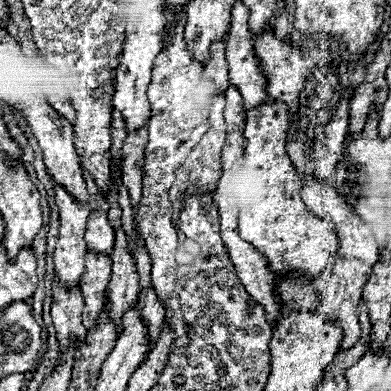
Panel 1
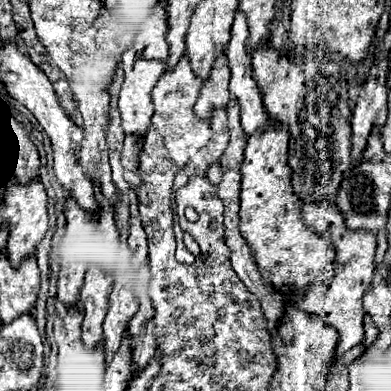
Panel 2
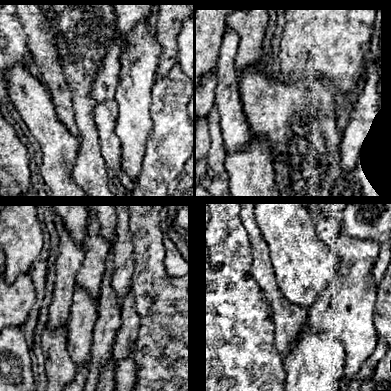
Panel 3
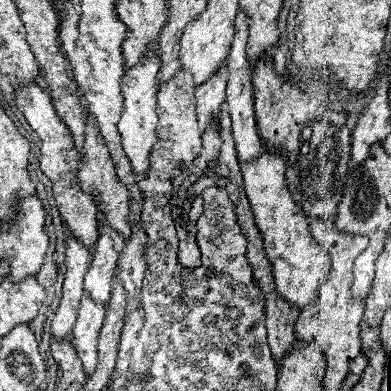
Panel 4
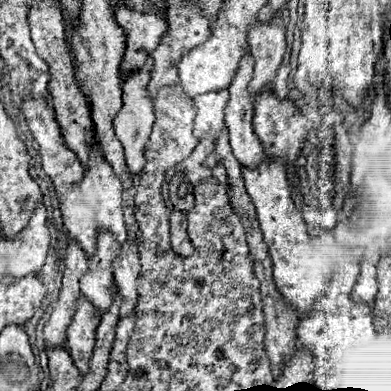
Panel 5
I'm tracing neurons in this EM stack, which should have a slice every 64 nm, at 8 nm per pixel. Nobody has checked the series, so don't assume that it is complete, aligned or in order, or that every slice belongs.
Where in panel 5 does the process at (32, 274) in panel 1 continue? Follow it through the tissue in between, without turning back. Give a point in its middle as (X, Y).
(17, 300)

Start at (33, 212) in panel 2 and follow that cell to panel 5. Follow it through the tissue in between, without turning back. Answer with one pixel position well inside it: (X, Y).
(27, 255)

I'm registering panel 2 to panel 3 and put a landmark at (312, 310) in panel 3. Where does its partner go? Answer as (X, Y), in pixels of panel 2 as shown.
(300, 301)

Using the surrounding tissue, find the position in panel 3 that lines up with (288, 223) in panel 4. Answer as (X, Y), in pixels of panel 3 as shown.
(296, 229)

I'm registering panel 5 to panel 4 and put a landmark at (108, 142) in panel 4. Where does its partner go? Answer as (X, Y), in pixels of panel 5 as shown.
(104, 143)

